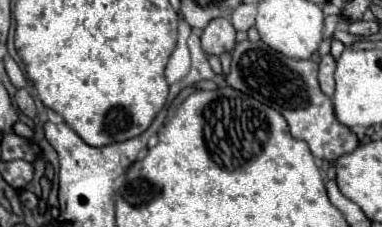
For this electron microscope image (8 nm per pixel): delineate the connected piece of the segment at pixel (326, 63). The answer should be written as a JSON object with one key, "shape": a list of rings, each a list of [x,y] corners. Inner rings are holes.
{"shape":[[[327,54],[319,62],[319,86],[325,96],[333,96],[333,90],[335,90],[333,72],[335,72],[335,58],[331,54]]]}

